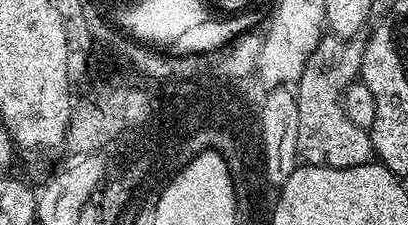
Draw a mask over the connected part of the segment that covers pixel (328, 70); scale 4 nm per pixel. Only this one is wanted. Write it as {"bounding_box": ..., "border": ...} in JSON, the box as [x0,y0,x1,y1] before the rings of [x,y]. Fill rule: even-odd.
{"bounding_box":[294,35,373,167],"border":[[[324,35],[314,47],[294,92],[298,105],[297,151],[307,164],[318,167],[358,167],[373,160],[369,130],[358,127],[346,115],[344,93],[360,76],[364,41]]]}

